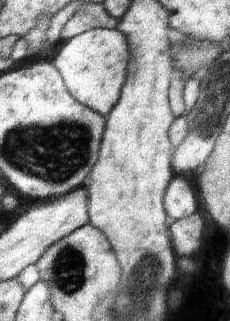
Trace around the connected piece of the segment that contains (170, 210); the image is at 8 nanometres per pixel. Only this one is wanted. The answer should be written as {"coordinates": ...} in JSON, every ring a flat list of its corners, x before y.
{"coordinates":[[175,175,166,189,166,214,172,222,197,211,197,197,181,176]]}

